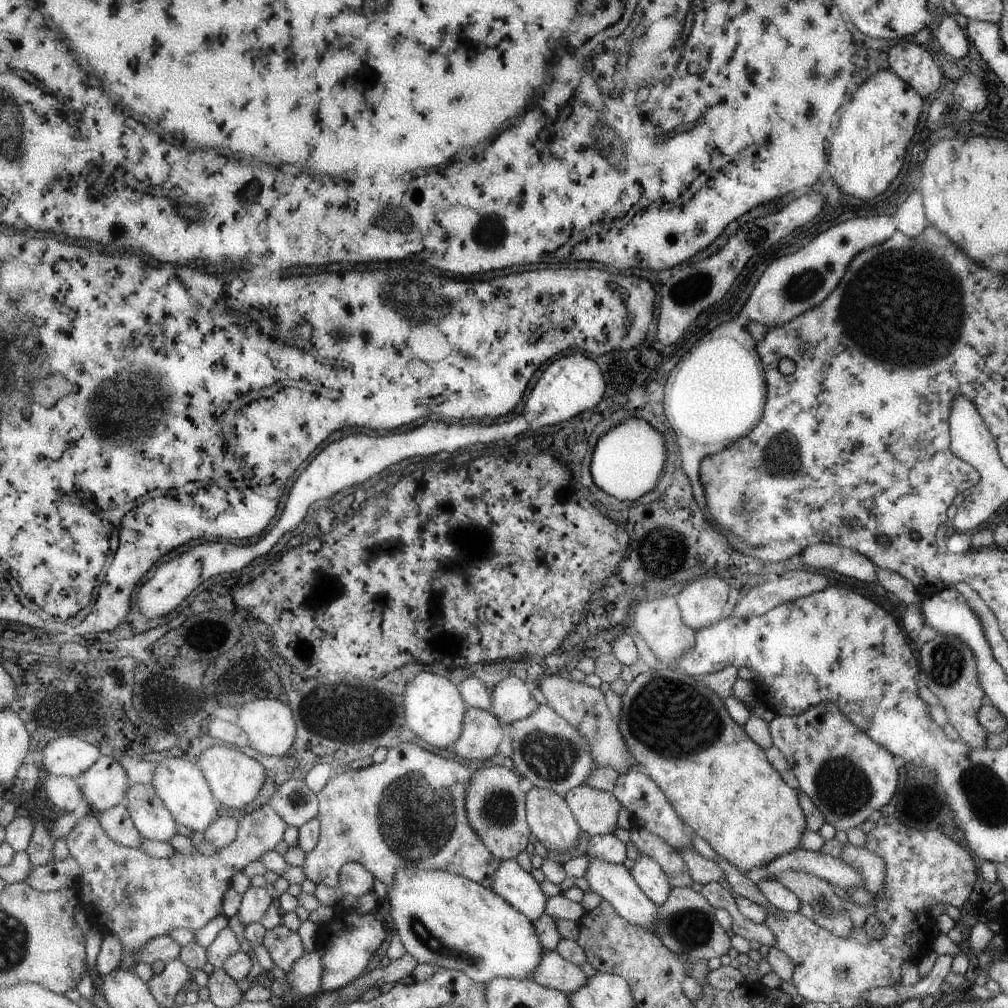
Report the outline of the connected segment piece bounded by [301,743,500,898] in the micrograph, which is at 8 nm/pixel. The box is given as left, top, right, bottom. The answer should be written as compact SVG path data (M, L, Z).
M400 743L397 746L387 749L386 757L383 762L373 763L368 767L361 769L351 769L347 768L345 772L339 772L339 774L332 774L330 779L327 781L327 784L317 792L316 797L318 800L318 813L317 820L319 820L319 836L317 844L309 852L305 853L304 862L301 866L303 874L307 880L311 880L313 884L325 884L329 888L336 890L336 895L338 898L344 895L339 891L338 883L338 872L339 868L343 866L346 862L356 862L361 864L363 868L371 876L377 878L385 884L386 888L391 888L393 884L393 874L399 870L399 868L415 868L415 869L424 869L424 870L442 870L447 872L452 872L457 875L464 876L469 880L481 884L484 887L491 886L491 878L495 874L495 868L499 866L500 860L495 860L495 857L479 842L479 838L475 836L475 832L471 830L469 822L467 822L465 814L465 792L467 784L469 784L469 768L465 768L461 764L452 761L451 759L444 759L439 757L433 752L428 752L415 745L414 743Z

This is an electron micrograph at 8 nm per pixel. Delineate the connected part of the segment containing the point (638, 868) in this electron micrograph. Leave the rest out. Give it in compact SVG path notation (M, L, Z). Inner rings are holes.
M641 855L633 860L630 873L635 884L651 902L661 906L665 902L665 898L668 898L671 887L663 874L663 869L652 858Z

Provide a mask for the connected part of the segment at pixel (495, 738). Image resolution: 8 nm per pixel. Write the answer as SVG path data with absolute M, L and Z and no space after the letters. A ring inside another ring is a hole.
M468 707L463 714L462 732L448 750L467 760L487 760L497 753L502 728L492 712Z

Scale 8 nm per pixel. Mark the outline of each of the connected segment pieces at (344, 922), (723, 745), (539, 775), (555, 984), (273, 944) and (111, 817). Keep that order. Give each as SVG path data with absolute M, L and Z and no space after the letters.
M341 899L335 900L332 907L335 909L335 914L327 922L317 925L317 936L315 936L314 951L319 954L321 968L323 968L319 976L319 984L321 984L321 991L325 992L337 990L355 978L361 977L369 958L387 936L383 924L370 912L359 914L355 910L347 910L341 904Z
M658 665L633 677L631 682L626 684L626 690L620 698L620 714L617 719L618 729L632 755L633 763L661 789L661 792L663 792L665 798L677 813L677 816L697 836L703 838L715 854L728 860L737 870L745 873L751 870L751 868L763 866L763 864L771 862L773 858L777 858L781 854L787 854L787 852L793 852L795 848L799 847L801 832L805 829L805 817L797 800L797 792L783 782L781 776L769 764L764 750L745 734L744 727L735 724L731 720L729 713L725 710L722 699L715 692L709 690L709 688L705 688L701 682L697 682L696 678L687 676L687 673L683 671Z
M538 704L531 714L513 720L509 726L513 766L532 786L563 795L574 786L583 784L594 769L585 738L547 704Z
M543 950L541 960L530 977L537 984L566 995L583 986L587 980L577 965L563 960L555 950Z
M283 924L266 930L261 942L267 949L273 964L276 964L285 973L290 972L291 964L304 953L297 931L291 932Z
M125 803L103 810L96 818L105 834L121 846L140 848L142 836L135 830Z

